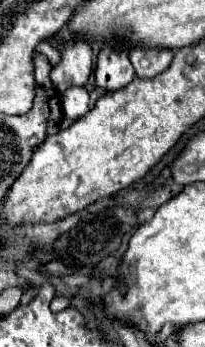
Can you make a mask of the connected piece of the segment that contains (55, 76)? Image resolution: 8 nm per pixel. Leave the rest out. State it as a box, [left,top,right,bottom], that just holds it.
[51,40,91,92]

